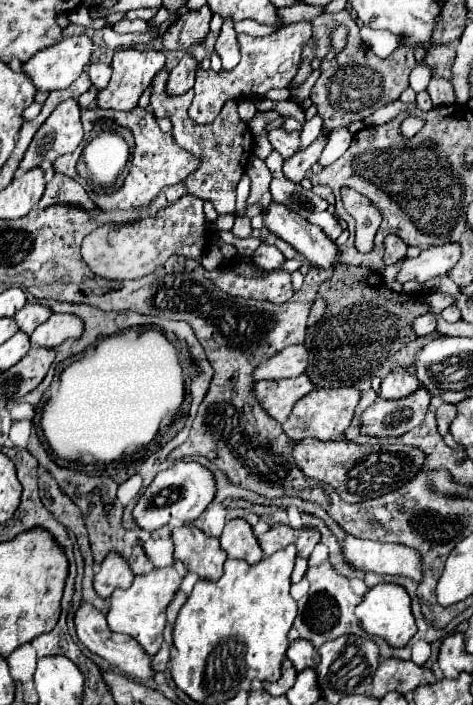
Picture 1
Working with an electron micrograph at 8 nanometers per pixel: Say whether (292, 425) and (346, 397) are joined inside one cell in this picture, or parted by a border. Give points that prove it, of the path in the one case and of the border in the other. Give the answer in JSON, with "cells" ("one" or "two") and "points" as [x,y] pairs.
{"cells":"one","points":[[310,412]]}

